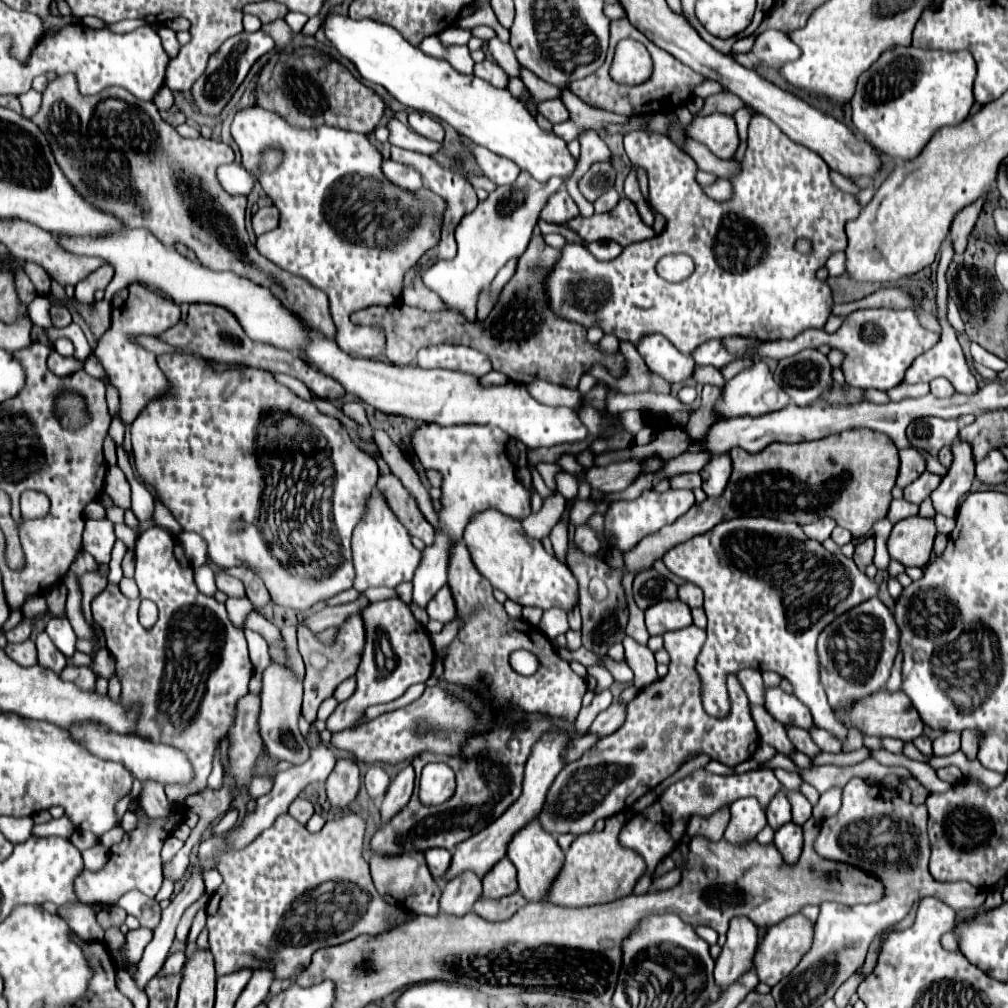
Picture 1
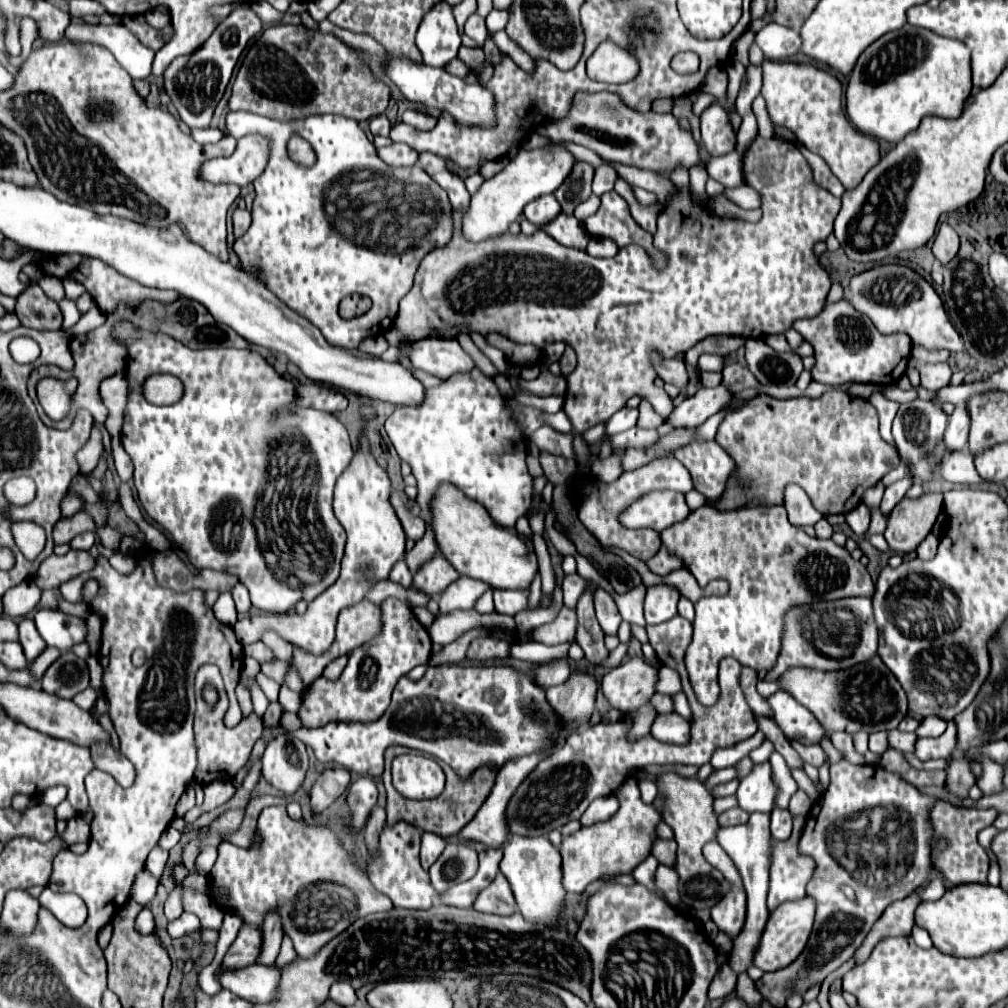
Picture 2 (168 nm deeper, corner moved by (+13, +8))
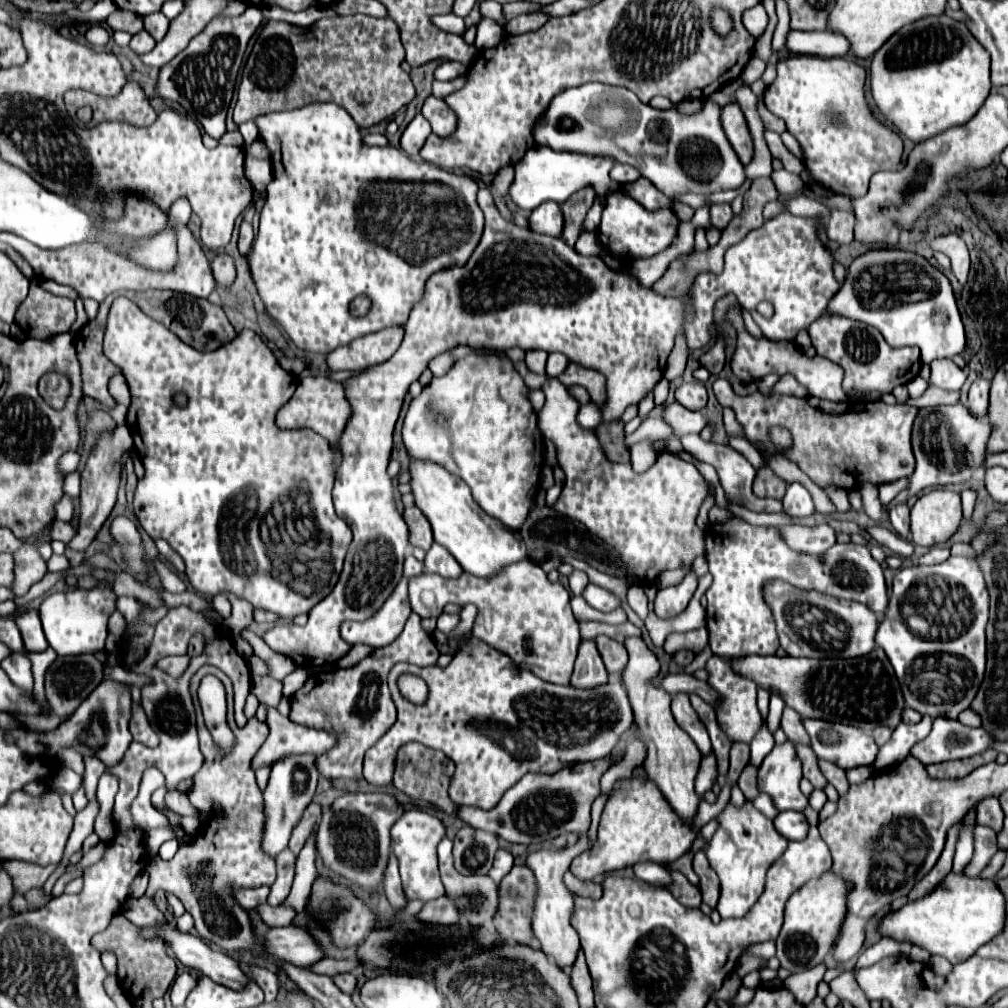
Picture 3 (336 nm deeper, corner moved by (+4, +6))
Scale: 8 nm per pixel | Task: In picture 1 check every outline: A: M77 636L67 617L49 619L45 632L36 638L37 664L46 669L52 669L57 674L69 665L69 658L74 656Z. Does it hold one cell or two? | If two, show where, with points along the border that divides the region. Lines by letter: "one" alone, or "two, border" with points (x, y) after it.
A: two, border (46, 632), (51, 642), (68, 658)

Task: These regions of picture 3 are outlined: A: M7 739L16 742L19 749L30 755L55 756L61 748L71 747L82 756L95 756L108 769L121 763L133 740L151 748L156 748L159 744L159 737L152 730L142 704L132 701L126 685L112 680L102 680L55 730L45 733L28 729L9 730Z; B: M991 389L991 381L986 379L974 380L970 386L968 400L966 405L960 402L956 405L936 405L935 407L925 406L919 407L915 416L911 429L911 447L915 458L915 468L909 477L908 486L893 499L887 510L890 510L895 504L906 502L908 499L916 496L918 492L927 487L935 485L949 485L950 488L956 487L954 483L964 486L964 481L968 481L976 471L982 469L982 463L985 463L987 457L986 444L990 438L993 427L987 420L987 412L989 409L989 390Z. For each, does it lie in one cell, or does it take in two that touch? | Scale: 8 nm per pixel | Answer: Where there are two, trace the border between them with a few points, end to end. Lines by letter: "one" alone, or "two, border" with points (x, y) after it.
A: two, border (132, 701), (130, 703), (128, 730), (133, 739)
B: two, border (966, 405), (967, 410), (973, 415), (981, 419), (986, 418)

